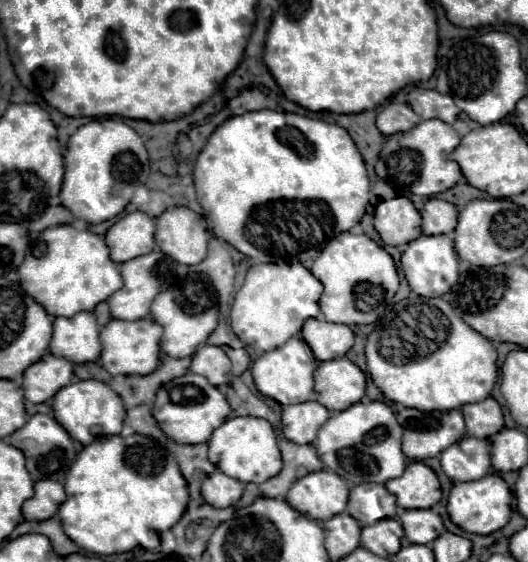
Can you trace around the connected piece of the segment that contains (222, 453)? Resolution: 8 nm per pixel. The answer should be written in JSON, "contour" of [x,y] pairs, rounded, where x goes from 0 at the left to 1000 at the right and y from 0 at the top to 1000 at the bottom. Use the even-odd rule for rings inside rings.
{"contour":[[[453,740],[426,747],[396,783],[396,822],[453,858],[502,858],[536,833],[521,769],[498,744]]]}

